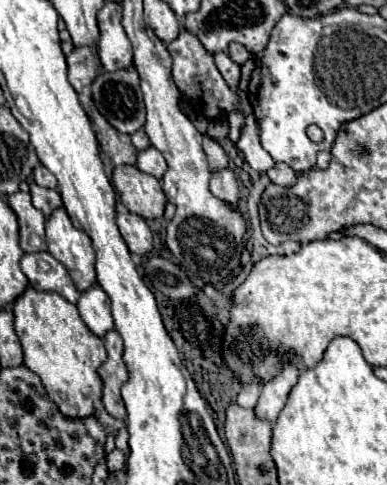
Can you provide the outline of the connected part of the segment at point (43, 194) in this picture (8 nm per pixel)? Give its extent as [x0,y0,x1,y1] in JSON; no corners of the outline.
[29,180,63,218]

